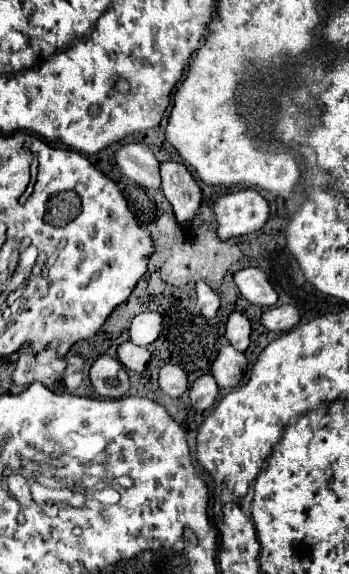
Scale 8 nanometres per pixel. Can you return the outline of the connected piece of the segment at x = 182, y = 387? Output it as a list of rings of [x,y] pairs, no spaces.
[[[176,364],[162,366],[158,382],[160,382],[160,388],[164,390],[164,394],[168,394],[170,398],[180,398],[188,390],[188,376]]]

